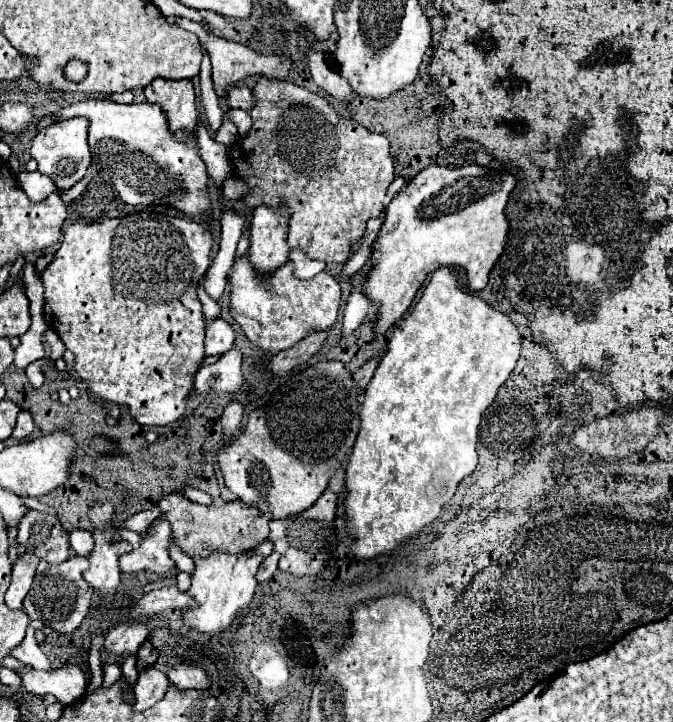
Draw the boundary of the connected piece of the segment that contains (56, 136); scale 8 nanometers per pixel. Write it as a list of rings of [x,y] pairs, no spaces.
[[[72,117],[56,121],[54,125],[38,131],[32,141],[32,159],[38,161],[38,171],[52,177],[52,181],[62,189],[70,189],[76,185],[90,167],[90,149],[88,149],[88,119],[86,117]]]

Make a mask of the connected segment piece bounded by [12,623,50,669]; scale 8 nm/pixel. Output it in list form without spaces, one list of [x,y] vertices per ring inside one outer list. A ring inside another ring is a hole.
[[[32,623],[28,625],[26,629],[26,637],[24,637],[24,643],[12,651],[12,657],[30,665],[30,667],[36,667],[36,669],[50,669],[50,661],[48,657],[42,653],[42,649],[38,647],[36,643],[36,637],[34,637],[34,627]]]

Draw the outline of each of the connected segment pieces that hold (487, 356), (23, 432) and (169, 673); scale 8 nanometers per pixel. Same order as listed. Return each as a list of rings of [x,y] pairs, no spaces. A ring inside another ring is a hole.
[[[434,271],[420,301],[408,317],[394,327],[388,353],[382,357],[364,391],[360,433],[346,467],[346,513],[348,529],[356,539],[352,547],[356,559],[374,559],[392,551],[402,541],[416,537],[418,531],[440,515],[442,507],[456,493],[458,483],[476,469],[476,443],[482,413],[494,403],[498,389],[516,367],[520,341],[522,335],[504,313],[492,309],[478,295],[460,289],[456,271]]]
[[[22,409],[22,411],[18,413],[18,423],[16,423],[16,427],[14,427],[12,437],[14,437],[14,439],[26,439],[32,431],[34,431],[32,415],[30,415],[28,411],[24,411],[24,409]]]
[[[176,665],[166,669],[166,677],[178,687],[178,689],[208,689],[212,685],[210,677],[204,669],[196,665]]]

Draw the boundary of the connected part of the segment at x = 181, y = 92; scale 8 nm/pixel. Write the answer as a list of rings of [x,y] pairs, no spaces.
[[[156,77],[156,81],[144,87],[144,95],[148,103],[162,105],[172,131],[196,129],[196,123],[198,123],[196,93],[190,79],[172,81],[172,79]]]

